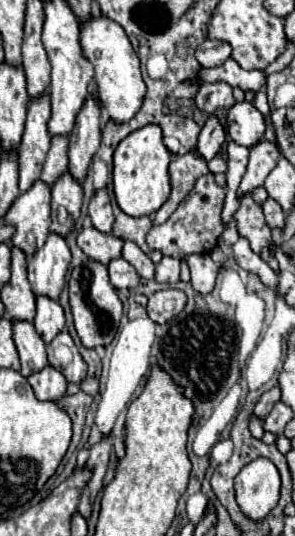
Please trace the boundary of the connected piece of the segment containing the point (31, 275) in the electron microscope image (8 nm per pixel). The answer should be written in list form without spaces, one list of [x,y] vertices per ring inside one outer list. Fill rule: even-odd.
[[[50,232],[46,244],[28,258],[28,280],[36,294],[58,300],[70,266],[70,248],[60,234]]]

